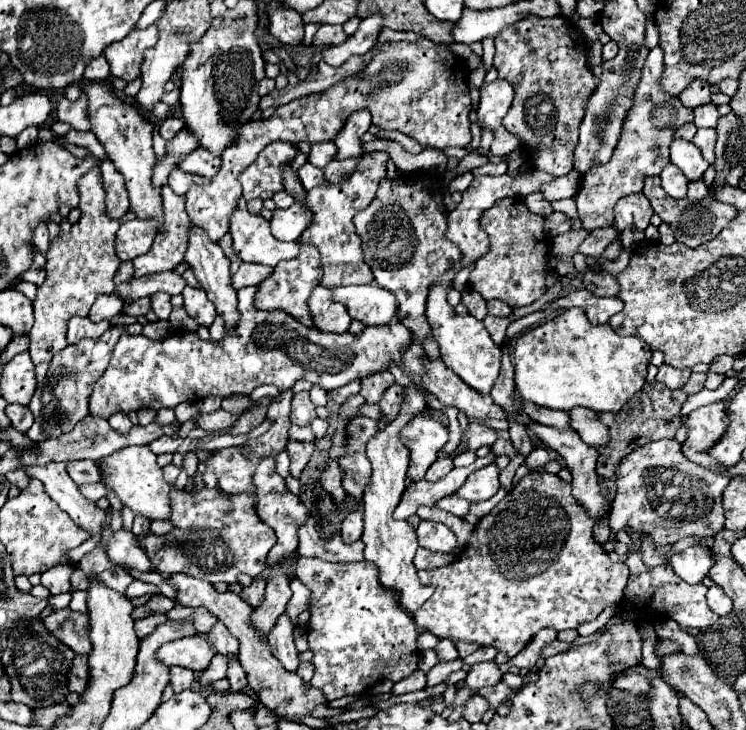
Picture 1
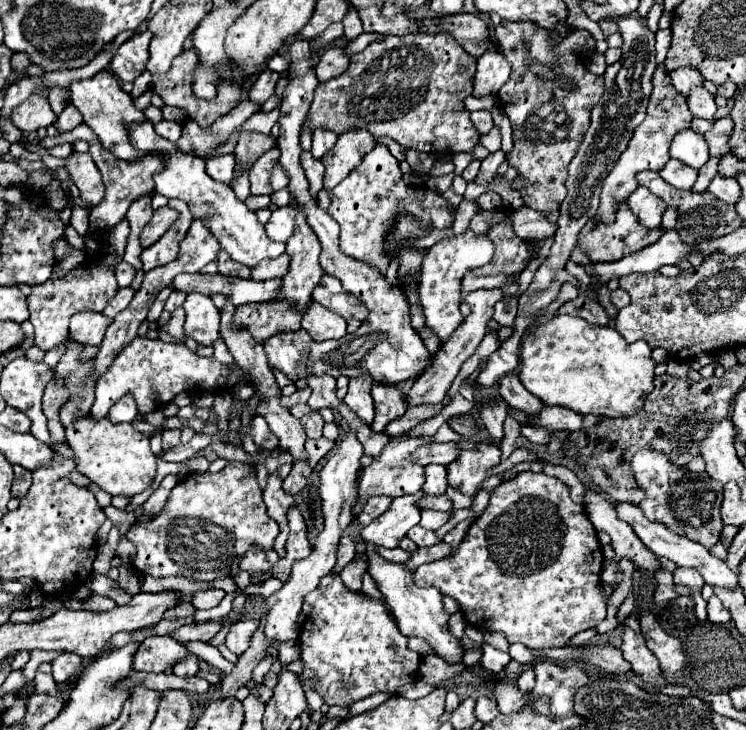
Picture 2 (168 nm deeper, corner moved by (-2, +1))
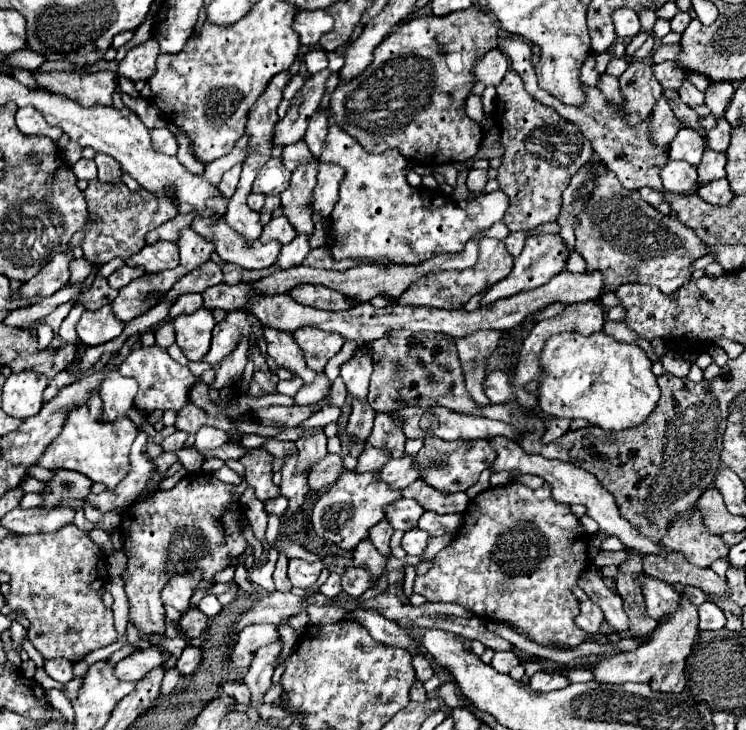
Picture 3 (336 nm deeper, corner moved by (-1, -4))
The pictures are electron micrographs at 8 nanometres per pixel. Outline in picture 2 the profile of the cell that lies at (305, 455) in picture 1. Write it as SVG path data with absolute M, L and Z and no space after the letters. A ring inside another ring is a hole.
M307 460L293 462L291 474L283 480L283 490L289 492L289 494L297 494L307 484L309 476L311 476L311 466L309 466Z

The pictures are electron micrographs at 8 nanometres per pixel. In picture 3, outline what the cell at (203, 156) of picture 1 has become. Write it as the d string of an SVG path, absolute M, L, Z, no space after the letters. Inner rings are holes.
M236 165L236 167L232 167L232 169L228 171L228 175L224 173L222 183L220 183L220 193L222 193L226 199L230 199L230 197L234 195L236 185L238 185L238 181L240 181L240 171L242 171L242 167Z

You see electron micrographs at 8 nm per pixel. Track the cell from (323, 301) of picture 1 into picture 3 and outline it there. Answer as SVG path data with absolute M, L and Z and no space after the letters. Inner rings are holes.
M300 327L300 331L294 331L294 341L298 341L298 347L306 359L306 365L322 373L326 363L340 353L344 345L344 337L336 333L328 333L316 327Z

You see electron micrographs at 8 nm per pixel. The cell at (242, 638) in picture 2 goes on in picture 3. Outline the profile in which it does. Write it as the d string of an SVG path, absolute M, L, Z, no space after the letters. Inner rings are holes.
M248 625L238 633L238 641L232 647L232 661L238 667L250 667L256 651L278 639L276 625Z

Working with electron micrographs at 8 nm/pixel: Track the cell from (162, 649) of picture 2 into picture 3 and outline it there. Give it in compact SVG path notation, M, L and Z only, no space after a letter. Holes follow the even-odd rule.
M154 647L146 651L134 651L114 667L114 675L124 681L140 681L150 669L164 663L164 659L166 659L164 653L160 653Z

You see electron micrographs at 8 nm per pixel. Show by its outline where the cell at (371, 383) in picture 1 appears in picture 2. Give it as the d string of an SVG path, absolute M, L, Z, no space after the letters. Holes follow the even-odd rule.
M375 384L371 396L375 400L375 420L371 424L371 430L375 432L383 432L391 420L401 418L407 410L403 394L395 384Z

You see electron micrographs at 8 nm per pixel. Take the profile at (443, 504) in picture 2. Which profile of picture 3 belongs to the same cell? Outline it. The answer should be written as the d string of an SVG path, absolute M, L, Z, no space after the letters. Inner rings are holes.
M396 499L396 503L384 507L384 513L394 529L410 531L418 525L418 519L424 513L424 509L414 499Z

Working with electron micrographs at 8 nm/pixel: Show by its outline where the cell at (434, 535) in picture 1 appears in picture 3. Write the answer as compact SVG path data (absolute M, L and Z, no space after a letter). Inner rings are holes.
M412 529L408 533L404 533L402 537L402 549L408 555L422 555L426 549L426 541L428 541L428 533L422 529Z

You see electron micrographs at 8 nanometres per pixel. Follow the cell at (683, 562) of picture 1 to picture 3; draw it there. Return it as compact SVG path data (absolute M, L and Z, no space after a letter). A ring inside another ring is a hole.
M682 597L682 603L678 611L672 615L670 621L658 625L658 629L652 633L650 641L640 645L636 651L630 653L618 653L614 657L602 659L598 665L594 665L594 681L596 683L610 683L610 685L624 685L624 683L646 683L652 687L652 691L662 693L680 693L686 687L686 659L692 653L692 643L698 639L698 607L692 605L686 597Z

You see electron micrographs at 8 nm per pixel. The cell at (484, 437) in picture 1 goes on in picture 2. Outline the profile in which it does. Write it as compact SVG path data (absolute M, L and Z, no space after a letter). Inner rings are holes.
M445 442L445 444L427 444L427 446L421 446L415 454L417 462L421 466L427 466L427 464L443 464L443 466L449 466L453 460L459 458L459 444L457 442Z

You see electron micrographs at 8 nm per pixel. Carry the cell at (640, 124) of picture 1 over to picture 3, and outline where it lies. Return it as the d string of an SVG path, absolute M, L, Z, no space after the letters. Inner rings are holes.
M660 97L654 111L652 111L652 121L650 121L650 139L654 145L668 149L676 131L680 129L678 119L674 117L666 97Z

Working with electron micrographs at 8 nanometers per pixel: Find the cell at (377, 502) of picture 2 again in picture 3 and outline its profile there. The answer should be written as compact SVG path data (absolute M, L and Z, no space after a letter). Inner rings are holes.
M382 519L378 525L374 525L374 527L370 529L370 541L372 541L372 545L374 545L384 557L390 555L390 537L392 537L392 533L394 533L394 529L388 525L386 519Z

